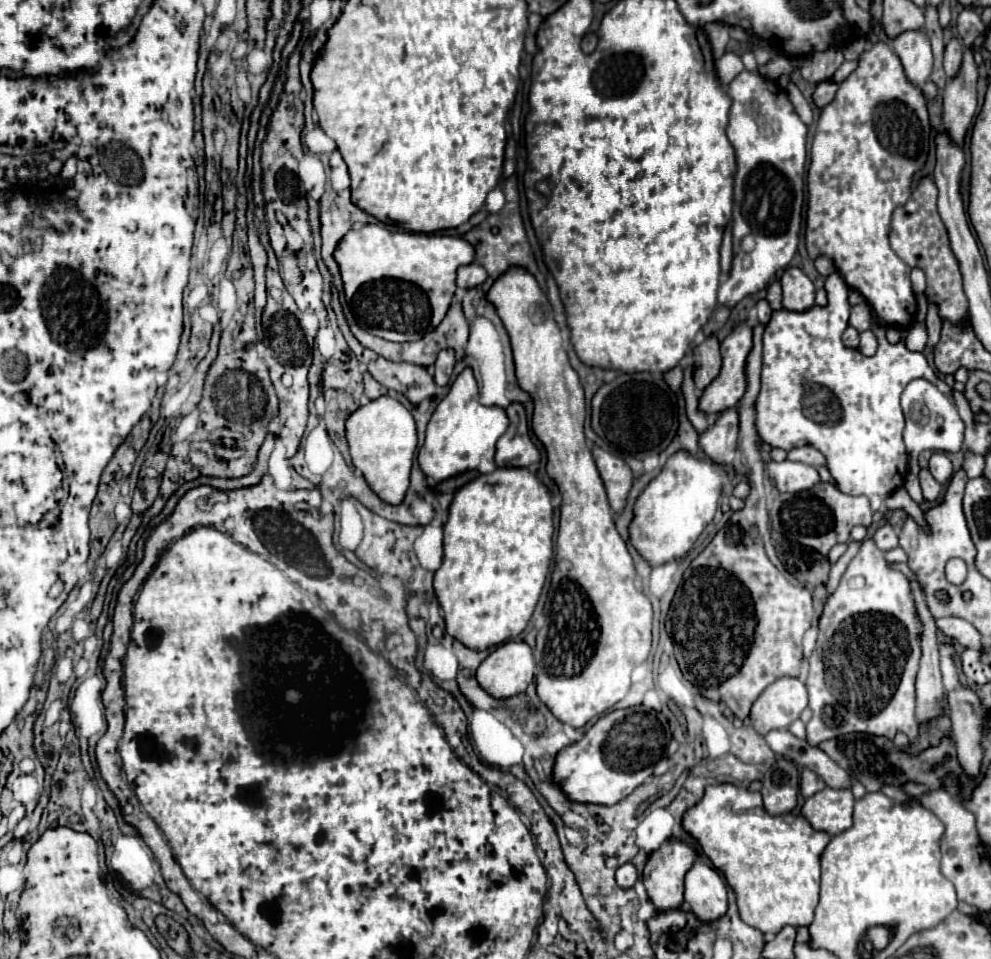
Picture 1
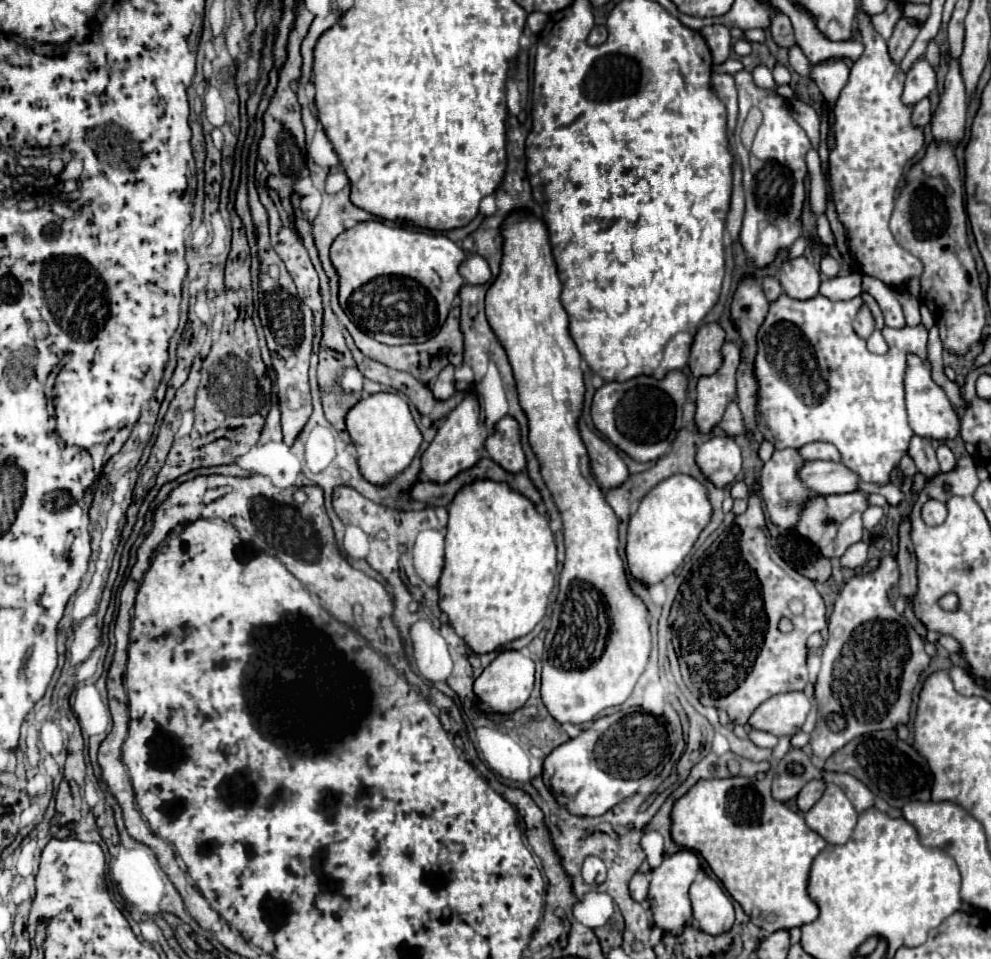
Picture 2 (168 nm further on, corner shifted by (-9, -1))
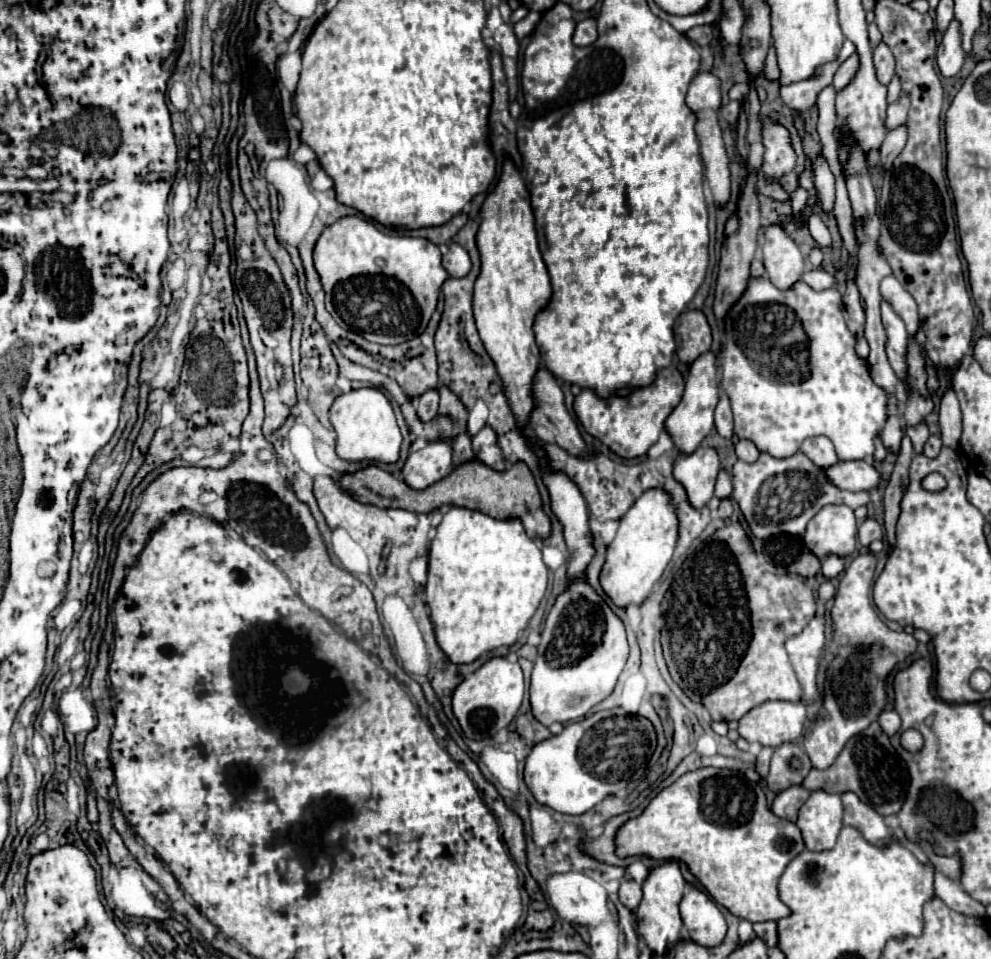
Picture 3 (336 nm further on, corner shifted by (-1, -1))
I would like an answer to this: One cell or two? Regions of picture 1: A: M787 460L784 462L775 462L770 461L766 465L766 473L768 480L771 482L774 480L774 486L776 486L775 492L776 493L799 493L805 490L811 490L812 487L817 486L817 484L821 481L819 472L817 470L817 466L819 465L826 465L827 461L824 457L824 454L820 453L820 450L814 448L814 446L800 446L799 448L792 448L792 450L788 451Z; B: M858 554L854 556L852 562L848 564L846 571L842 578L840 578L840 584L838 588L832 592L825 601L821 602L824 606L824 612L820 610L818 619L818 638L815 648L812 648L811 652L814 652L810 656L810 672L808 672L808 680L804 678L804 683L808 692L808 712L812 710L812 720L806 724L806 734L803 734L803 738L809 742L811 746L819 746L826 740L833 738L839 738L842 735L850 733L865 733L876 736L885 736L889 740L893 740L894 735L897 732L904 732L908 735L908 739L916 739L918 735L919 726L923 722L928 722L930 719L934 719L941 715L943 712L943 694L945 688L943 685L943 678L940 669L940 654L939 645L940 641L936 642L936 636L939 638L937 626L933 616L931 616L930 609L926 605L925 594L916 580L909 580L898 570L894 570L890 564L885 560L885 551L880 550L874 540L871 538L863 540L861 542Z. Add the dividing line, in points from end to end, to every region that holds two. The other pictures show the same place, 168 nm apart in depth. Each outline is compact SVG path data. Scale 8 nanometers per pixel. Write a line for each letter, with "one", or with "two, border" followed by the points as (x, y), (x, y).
A: two, border (787, 459), (802, 461), (816, 466)
B: two, border (909, 580), (915, 614), (922, 627), (914, 680), (914, 713), (920, 723)

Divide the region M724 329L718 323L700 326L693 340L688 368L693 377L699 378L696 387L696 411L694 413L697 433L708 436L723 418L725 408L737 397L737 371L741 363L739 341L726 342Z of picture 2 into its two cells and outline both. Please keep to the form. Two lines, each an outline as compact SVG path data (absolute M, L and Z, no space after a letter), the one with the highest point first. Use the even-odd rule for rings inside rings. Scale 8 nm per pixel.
M718 323L700 326L693 340L688 368L693 377L701 378L714 375L723 365L721 348L726 342L724 329Z
M739 341L724 342L721 348L723 365L714 375L701 377L696 387L697 433L708 436L723 418L725 408L737 397L737 371L741 363Z

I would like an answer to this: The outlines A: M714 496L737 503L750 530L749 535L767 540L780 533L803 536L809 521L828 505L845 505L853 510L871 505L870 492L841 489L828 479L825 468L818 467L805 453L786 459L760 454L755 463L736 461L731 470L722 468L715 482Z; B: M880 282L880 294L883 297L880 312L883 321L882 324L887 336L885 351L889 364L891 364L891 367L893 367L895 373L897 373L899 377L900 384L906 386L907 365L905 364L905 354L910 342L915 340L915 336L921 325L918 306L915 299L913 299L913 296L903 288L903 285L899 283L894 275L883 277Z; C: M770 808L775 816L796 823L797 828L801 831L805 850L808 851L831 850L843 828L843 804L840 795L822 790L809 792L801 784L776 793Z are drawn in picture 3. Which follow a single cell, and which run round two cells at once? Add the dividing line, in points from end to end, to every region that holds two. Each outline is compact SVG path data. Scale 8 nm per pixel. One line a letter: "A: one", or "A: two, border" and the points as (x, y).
A: two, border (730, 470), (731, 490), (726, 498)
B: two, border (883, 300), (902, 320), (906, 333), (911, 340)
C: two, border (811, 792), (800, 806), (796, 822)

